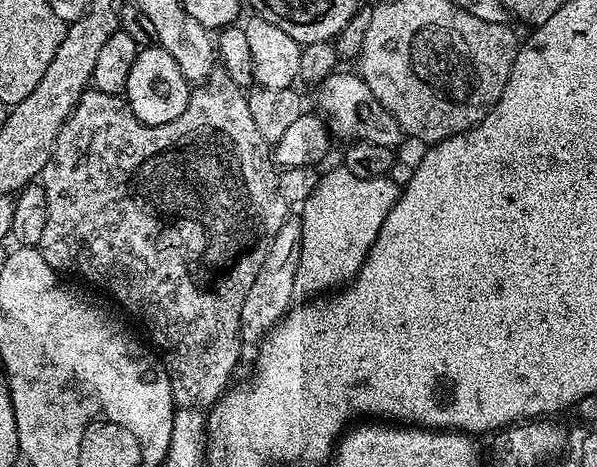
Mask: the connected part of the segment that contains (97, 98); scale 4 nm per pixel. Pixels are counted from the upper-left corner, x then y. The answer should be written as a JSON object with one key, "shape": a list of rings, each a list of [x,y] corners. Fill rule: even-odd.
{"shape":[[[219,71],[206,83],[192,88],[184,113],[164,125],[143,125],[136,119],[124,96],[106,93],[94,87],[88,88],[87,92],[79,97],[75,110],[68,115],[67,121],[61,127],[57,135],[57,147],[49,163],[41,170],[41,184],[47,195],[49,219],[45,219],[45,231],[41,234],[37,246],[40,255],[45,259],[45,263],[49,263],[49,267],[53,267],[60,274],[76,273],[77,276],[108,289],[113,300],[120,301],[129,312],[143,317],[144,323],[151,328],[150,344],[157,350],[167,368],[173,399],[178,408],[203,409],[213,405],[232,380],[231,372],[239,361],[239,347],[241,348],[241,305],[253,279],[257,279],[257,273],[265,263],[269,239],[277,235],[289,217],[289,202],[281,195],[279,182],[273,173],[271,177],[271,169],[273,170],[273,161],[269,156],[269,143],[263,138],[261,131],[257,131],[253,115],[249,115],[247,93],[237,83],[229,80],[226,73]]]}

